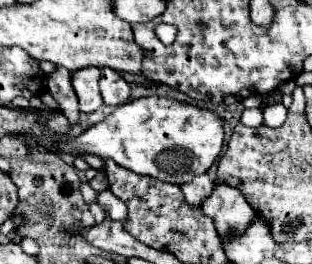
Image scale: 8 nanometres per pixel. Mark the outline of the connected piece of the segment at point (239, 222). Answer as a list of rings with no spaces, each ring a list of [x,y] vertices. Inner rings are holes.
[[[216,184],[212,196],[202,204],[202,212],[214,220],[222,240],[242,236],[256,218],[242,192],[226,184]]]

